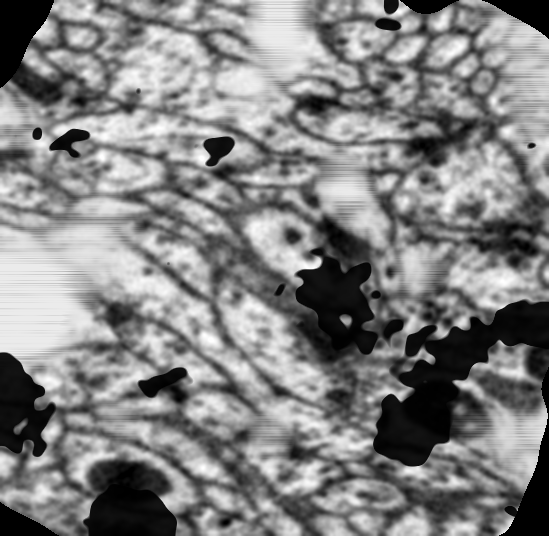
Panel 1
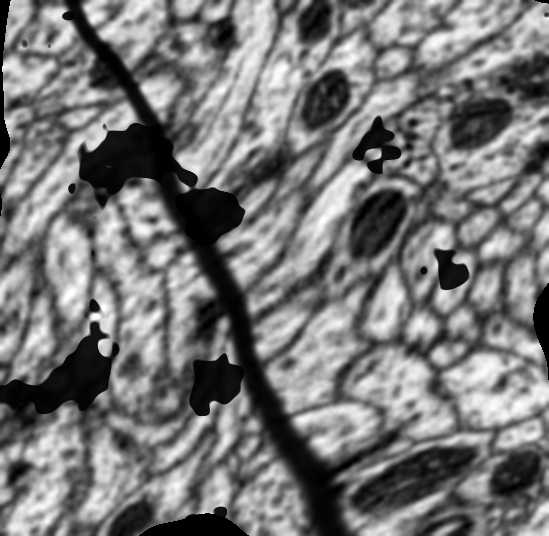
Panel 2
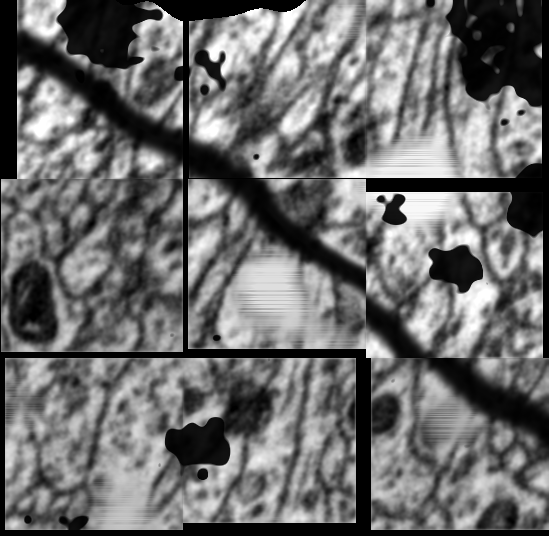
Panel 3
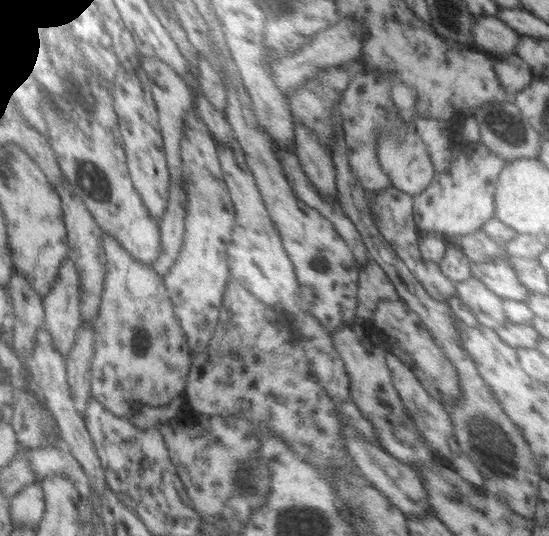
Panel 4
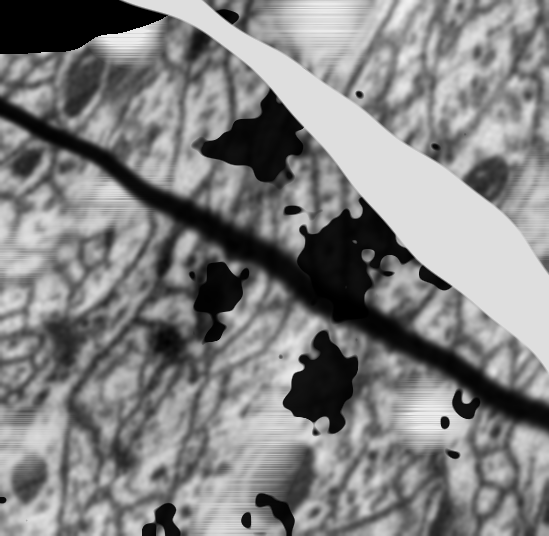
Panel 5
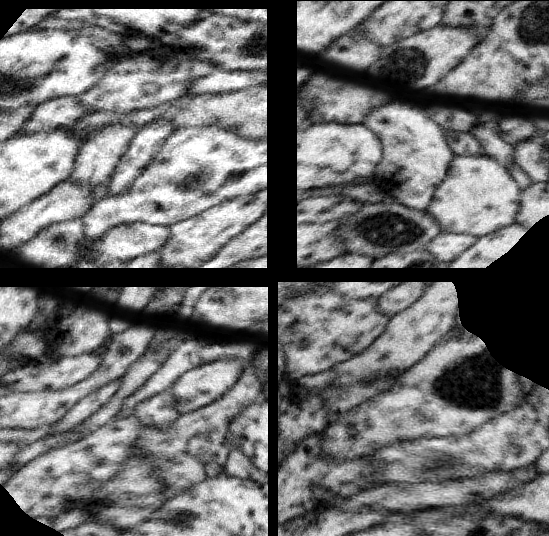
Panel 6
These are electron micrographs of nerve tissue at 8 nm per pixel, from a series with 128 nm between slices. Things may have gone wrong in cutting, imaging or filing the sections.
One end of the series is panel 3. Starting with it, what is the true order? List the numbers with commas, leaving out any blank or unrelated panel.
3, 1, 5, 4, 6, 2

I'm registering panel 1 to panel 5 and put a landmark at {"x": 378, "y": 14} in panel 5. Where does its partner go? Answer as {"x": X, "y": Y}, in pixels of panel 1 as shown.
{"x": 10, "y": 206}

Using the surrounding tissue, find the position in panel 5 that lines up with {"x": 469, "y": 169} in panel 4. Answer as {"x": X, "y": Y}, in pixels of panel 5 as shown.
{"x": 61, "y": 191}

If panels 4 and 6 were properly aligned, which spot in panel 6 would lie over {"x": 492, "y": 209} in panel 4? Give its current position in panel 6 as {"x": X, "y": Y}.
{"x": 462, "y": 168}

